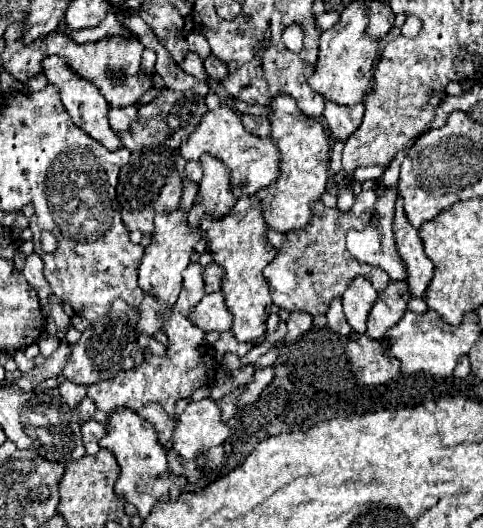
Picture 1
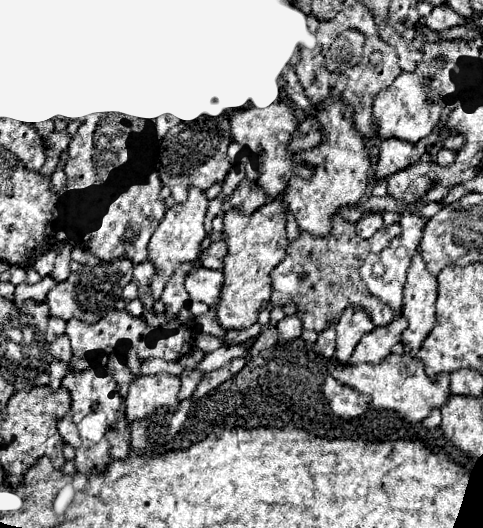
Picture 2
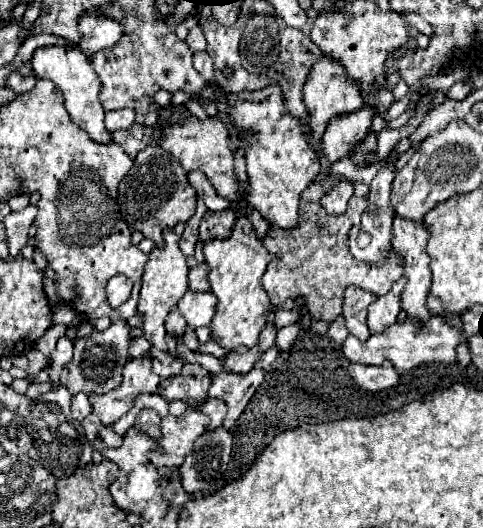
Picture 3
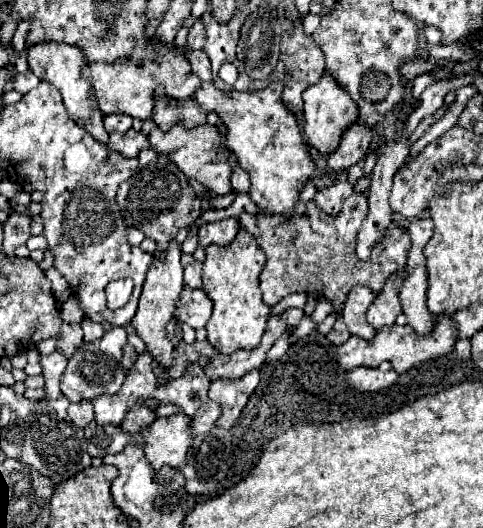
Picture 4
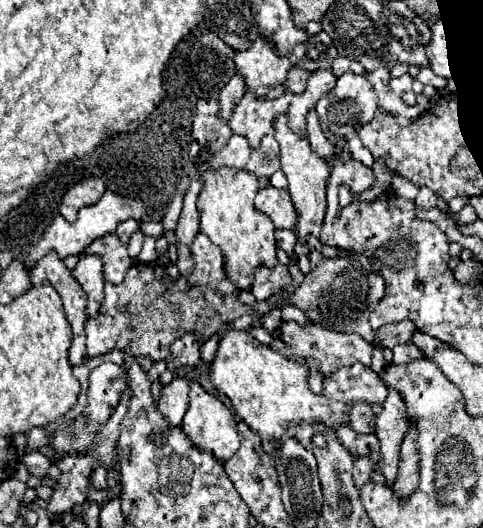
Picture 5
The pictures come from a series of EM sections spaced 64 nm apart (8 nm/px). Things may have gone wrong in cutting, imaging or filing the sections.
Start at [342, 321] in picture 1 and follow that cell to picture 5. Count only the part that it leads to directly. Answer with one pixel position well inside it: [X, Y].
[123, 230]

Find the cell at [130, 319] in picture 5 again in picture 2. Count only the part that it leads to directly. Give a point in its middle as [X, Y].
[320, 275]

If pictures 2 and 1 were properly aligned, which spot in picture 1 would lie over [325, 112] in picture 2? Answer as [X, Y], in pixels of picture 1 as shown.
[262, 108]

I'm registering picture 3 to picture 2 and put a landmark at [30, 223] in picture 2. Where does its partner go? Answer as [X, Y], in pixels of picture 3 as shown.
[19, 310]

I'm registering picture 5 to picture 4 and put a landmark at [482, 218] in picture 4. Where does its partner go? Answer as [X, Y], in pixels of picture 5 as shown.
[29, 386]

